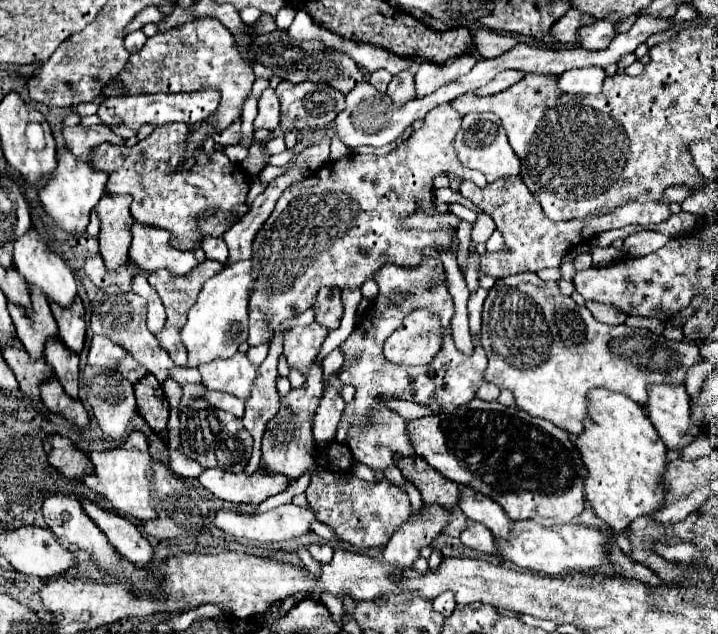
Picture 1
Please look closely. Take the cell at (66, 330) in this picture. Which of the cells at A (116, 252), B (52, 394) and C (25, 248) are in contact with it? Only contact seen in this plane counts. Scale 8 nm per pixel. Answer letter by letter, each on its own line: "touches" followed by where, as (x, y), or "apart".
A: apart
B: apart
C: touches (65, 307)

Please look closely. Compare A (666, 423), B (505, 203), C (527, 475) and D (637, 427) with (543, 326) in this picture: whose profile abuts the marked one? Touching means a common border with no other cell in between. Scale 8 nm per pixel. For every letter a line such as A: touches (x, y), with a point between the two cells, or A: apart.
A: touches (659, 384)
B: touches (515, 273)
C: touches (544, 419)
D: touches (610, 390)

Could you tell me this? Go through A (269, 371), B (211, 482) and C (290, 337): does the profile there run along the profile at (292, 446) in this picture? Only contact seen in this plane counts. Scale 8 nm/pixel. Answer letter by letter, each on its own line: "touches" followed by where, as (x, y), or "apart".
A: touches (263, 433)
B: touches (275, 472)
C: touches (310, 368)

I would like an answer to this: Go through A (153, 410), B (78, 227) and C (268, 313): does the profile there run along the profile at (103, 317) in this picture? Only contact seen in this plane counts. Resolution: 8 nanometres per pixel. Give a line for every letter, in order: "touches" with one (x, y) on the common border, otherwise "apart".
A: touches (155, 378)
B: apart
C: apart

